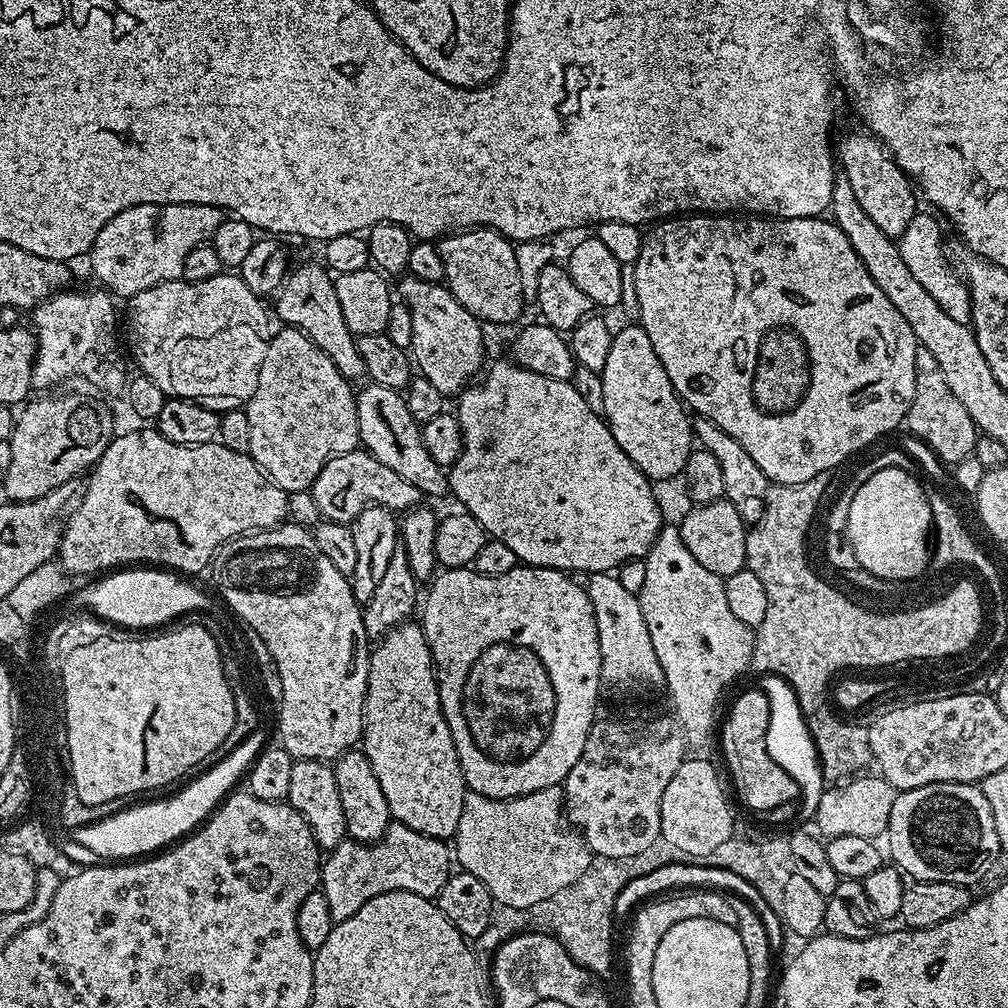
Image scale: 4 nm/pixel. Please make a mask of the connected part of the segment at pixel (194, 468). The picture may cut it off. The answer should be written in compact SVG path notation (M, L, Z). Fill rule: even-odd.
M136 426L140 428L136 428L133 432L124 432L121 434L113 435L112 441L106 446L106 450L102 455L100 455L100 460L95 464L95 466L87 473L86 479L88 479L88 485L84 488L84 493L80 496L80 501L76 504L76 509L73 510L72 513L69 511L67 513L66 519L62 524L62 531L60 534L60 547L58 549L58 563L61 568L64 569L65 572L71 574L73 577L76 576L92 576L95 577L97 574L107 573L109 570L119 569L121 566L136 566L143 562L148 566L163 566L168 570L175 570L180 574L188 574L184 572L200 572L209 567L212 561L216 559L216 552L221 548L227 540L232 539L234 536L247 536L249 532L258 532L266 528L275 528L278 524L285 523L287 514L288 514L288 493L282 491L276 483L274 483L270 477L264 473L263 470L256 463L252 461L252 457L248 455L247 452L239 452L238 450L230 450L225 444L221 444L219 442L213 442L210 444L179 444L178 442L170 442L161 432L156 431L155 427L152 426Z

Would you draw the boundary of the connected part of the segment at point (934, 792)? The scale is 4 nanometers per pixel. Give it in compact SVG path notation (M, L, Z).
M934 782L926 786L897 791L894 810L890 810L890 822L886 833L891 863L905 877L913 881L954 882L976 886L976 883L992 868L992 863L1002 856L998 842L998 830L994 830L994 814L990 814L990 802L976 784L958 782Z

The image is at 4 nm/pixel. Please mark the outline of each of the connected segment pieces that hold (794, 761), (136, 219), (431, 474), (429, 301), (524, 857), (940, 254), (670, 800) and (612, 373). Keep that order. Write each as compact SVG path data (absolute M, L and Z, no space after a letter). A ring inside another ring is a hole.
M763 675L758 684L759 691L767 696L770 706L770 722L767 726L767 749L774 762L782 770L786 771L790 778L794 779L799 786L799 799L802 802L800 816L804 820L811 821L816 817L819 799L824 793L826 781L817 757L817 748L814 746L812 735L805 724L801 707L798 706L797 696L793 688L789 686L780 676Z
M209 204L130 206L98 230L98 238L94 238L86 260L92 263L93 274L113 297L129 298L155 284L181 279L186 254L190 254L194 246L209 243L225 218L224 209Z
M365 383L364 389L356 392L356 409L358 410L358 434L363 451L370 453L382 466L390 466L398 478L406 478L425 497L448 496L450 476L440 467L424 445L424 433L421 425L410 414L408 401L395 388L381 384Z
M405 275L400 282L399 299L410 310L410 360L415 371L425 376L434 386L434 390L441 392L445 398L459 397L481 375L486 364L485 329L481 321L472 316L470 310L462 306L462 302L458 302L458 298L454 298L452 291L443 283L422 282L410 275Z
M560 786L515 796L513 800L499 800L469 791L462 802L462 818L458 818L454 837L455 863L463 871L474 874L478 882L483 882L495 903L529 908L533 901L544 899L557 888L563 888L569 880L575 880L588 864L584 845L575 836L563 831L565 819L564 790Z
M917 211L916 216L910 218L910 226L906 226L905 232L899 236L902 262L906 262L910 274L914 274L914 279L928 291L934 302L938 302L938 306L942 306L942 310L946 310L946 314L950 314L950 318L954 318L954 322L968 324L972 319L972 299L968 296L968 285L950 263L950 256L948 260L944 253L944 240L940 237L941 221L931 211L928 212Z
M685 759L678 766L678 774L670 778L666 794L662 794L660 811L661 834L666 834L673 846L688 858L703 858L717 849L722 842L734 836L732 808L724 797L720 776L708 760Z
M632 322L625 328L615 329L606 364L598 373L598 379L600 379L600 400L604 403L602 415L614 434L614 442L618 442L622 450L626 450L630 462L634 462L634 466L638 466L638 470L642 470L653 482L668 480L671 476L679 477L686 466L686 458L694 447L690 412L674 390L666 374L666 366L658 362L658 354L654 354L650 334L646 334L646 330L641 328L639 323Z

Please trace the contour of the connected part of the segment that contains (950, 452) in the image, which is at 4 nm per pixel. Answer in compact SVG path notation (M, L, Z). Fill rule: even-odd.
M917 347L914 358L916 381L914 382L914 398L908 407L906 428L909 428L942 463L955 466L963 459L972 456L976 445L978 429L976 423L966 414L966 406L954 398L950 386L946 386L946 378L942 378L942 369L930 350Z

